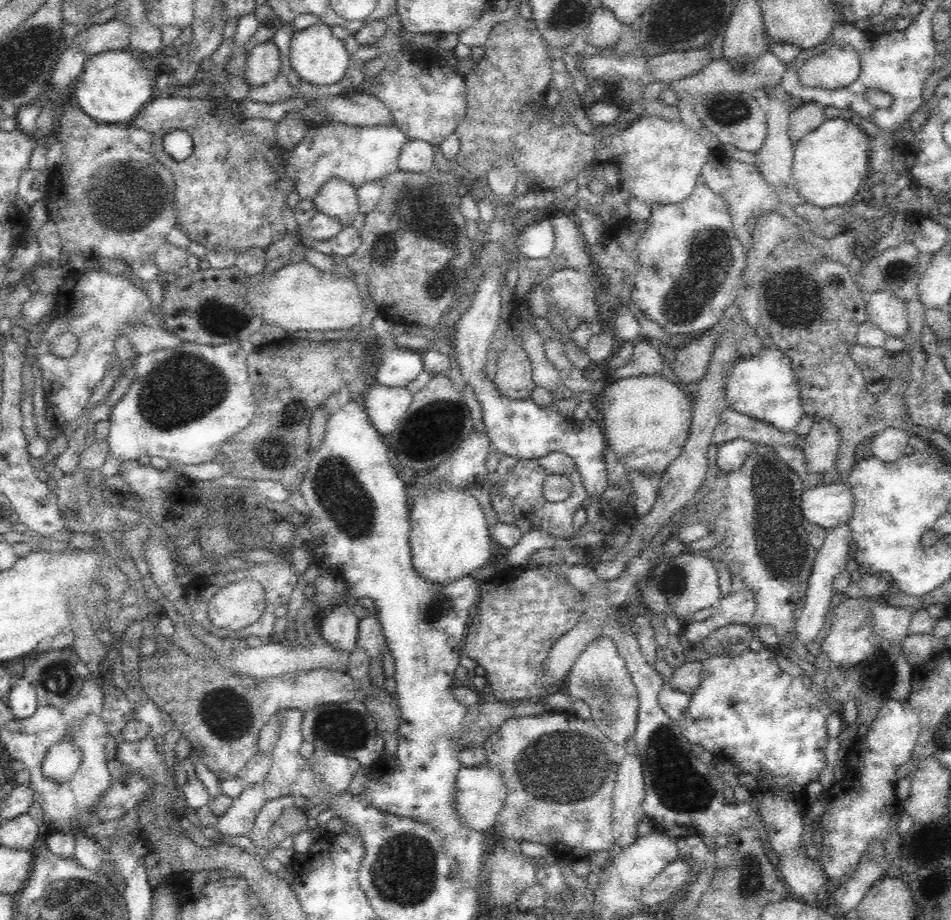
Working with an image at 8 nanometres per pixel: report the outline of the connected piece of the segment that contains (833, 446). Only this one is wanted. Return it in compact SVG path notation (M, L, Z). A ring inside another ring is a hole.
M816 420L810 434L806 434L802 452L808 474L836 472L836 454L840 448L840 434L832 422Z

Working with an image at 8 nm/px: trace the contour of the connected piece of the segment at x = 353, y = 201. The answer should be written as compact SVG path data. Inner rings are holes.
M332 178L330 182L326 182L326 186L322 186L312 202L318 208L318 214L326 214L342 226L352 226L354 216L360 214L358 188L340 178Z

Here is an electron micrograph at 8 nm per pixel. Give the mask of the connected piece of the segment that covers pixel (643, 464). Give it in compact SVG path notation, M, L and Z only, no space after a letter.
M656 374L622 378L604 386L600 400L606 446L610 446L618 460L628 466L630 474L664 474L682 454L690 438L694 402L678 384Z

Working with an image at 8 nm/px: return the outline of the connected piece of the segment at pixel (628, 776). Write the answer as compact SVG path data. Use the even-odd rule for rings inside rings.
M626 754L620 762L616 788L612 796L614 804L614 840L620 848L626 848L638 840L638 826L646 818L644 814L646 782L644 768L638 754Z

